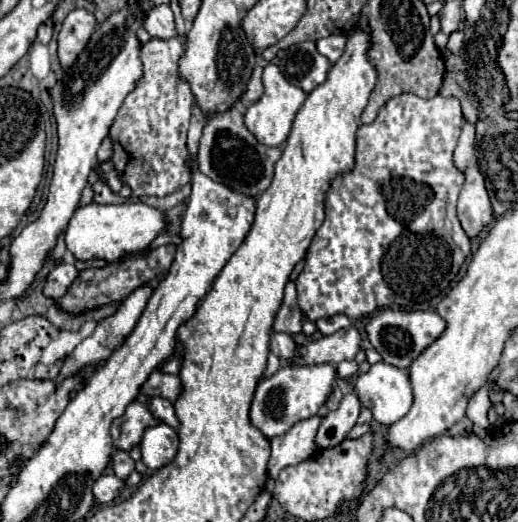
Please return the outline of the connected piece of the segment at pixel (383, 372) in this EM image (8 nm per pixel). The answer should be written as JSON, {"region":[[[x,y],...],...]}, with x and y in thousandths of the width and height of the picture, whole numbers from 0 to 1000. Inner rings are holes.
{"region":[[[724,695],[708,715],[697,715],[685,730],[685,749],[701,780],[708,780],[720,791],[720,803],[736,814],[751,818],[759,807],[770,807],[782,799],[782,791],[797,776],[797,741],[790,738],[790,715],[778,707],[766,707],[751,695]]]}

